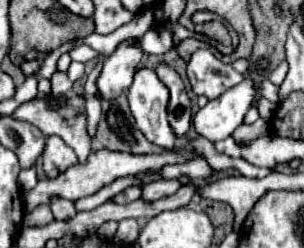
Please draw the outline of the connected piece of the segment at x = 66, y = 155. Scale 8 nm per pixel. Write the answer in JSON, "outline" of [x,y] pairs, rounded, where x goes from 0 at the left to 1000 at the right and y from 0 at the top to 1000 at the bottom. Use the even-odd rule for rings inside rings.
{"outline":[[[188,544],[155,552],[155,585],[148,585],[148,609],[135,633],[141,633],[141,681],[148,681],[155,714],[168,714],[168,722],[188,714],[220,673],[253,657],[247,609],[227,585],[214,585],[214,569]]]}

